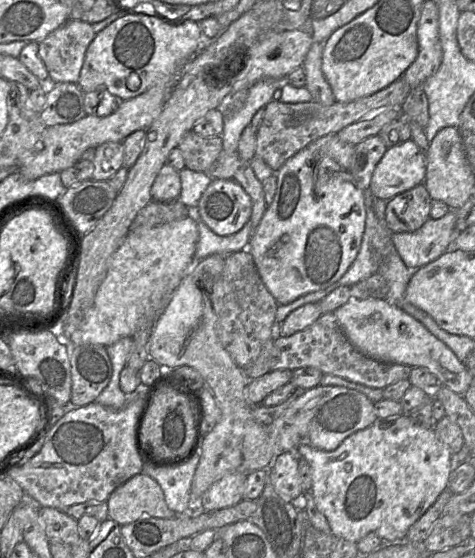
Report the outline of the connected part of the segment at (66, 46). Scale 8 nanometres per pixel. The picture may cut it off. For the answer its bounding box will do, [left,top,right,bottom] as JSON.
[29,18,94,84]

